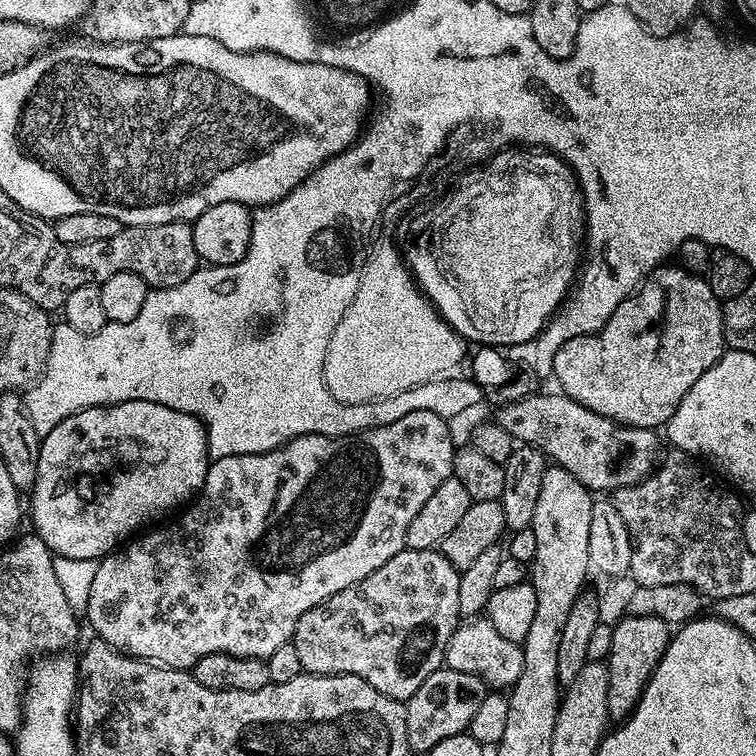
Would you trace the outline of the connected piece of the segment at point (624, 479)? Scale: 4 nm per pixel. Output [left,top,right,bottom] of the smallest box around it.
[494,394,660,494]

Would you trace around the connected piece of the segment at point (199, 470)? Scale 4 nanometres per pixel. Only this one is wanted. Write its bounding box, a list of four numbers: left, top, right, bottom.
[38,400,209,561]

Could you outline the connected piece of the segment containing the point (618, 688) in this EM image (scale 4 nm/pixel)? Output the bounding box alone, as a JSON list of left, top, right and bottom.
[607,615,670,722]

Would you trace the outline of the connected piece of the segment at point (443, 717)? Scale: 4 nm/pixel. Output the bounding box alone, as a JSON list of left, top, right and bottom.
[406,666,486,754]

